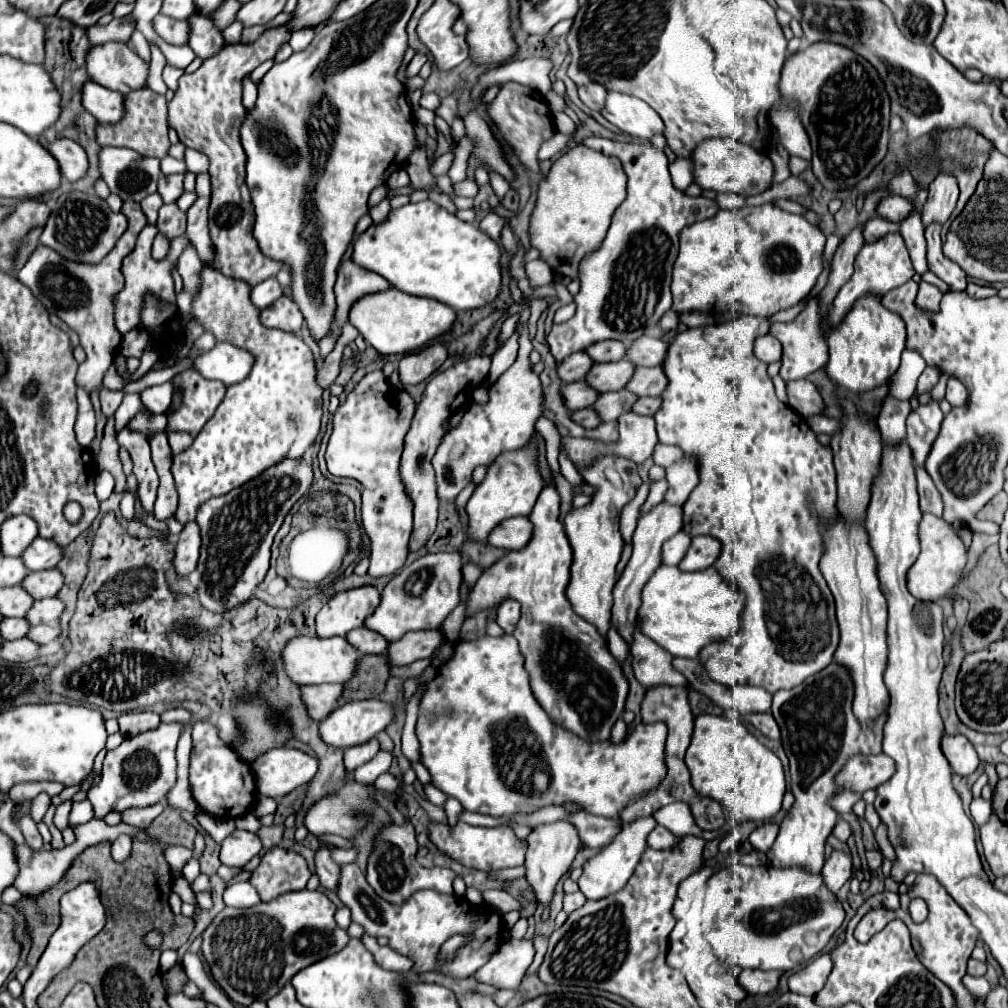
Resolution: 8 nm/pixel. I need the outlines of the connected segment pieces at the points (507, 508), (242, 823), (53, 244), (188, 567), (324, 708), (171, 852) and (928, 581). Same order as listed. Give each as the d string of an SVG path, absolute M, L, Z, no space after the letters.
M526 447L518 451L510 451L500 455L486 471L486 477L482 483L474 489L472 497L466 503L466 515L468 515L468 539L474 543L488 543L490 531L502 521L516 515L530 515L534 509L534 503L538 499L538 493L542 491L544 481L536 467L536 449Z
M246 813L246 815L242 815L242 817L236 819L236 829L256 833L260 829L260 823L258 823L258 819L252 813Z
M68 193L60 195L54 211L42 231L40 243L58 251L64 259L74 259L76 263L100 263L116 245L120 235L126 231L126 217L122 213L112 213L108 203L92 193Z
M186 523L184 531L180 533L176 545L176 557L174 557L178 575L188 575L196 569L198 551L200 551L200 529L196 523Z
M304 685L302 699L308 707L312 719L322 721L334 711L338 699L342 697L342 685Z
M164 845L166 861L172 865L172 869L182 869L184 863L192 857L192 851L180 845Z
M926 513L920 521L920 547L920 557L908 571L908 589L922 601L938 601L946 597L962 577L962 571L968 565L968 549L956 535L954 527L932 513Z

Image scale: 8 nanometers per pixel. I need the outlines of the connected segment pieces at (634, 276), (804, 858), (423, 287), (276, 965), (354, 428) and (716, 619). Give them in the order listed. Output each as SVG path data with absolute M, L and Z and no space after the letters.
M586 137L582 143L622 161L628 175L628 197L616 209L602 245L590 251L580 263L580 291L574 297L576 315L566 323L554 325L546 339L556 365L598 341L618 339L630 345L648 329L656 327L660 317L672 307L670 281L678 255L680 229L714 217L718 211L716 201L690 197L672 185L662 145L634 145L602 137Z
M834 661L830 667L818 671L818 675L812 675L798 687L774 693L772 715L780 725L782 745L790 759L794 795L794 805L782 819L778 839L768 851L768 859L774 867L804 865L816 873L822 869L824 843L838 821L838 811L830 805L830 799L844 791L844 787L836 783L838 771L842 771L852 755L882 753L888 705L886 711L874 719L874 723L870 723L870 727L862 727L854 719L852 701L854 683L850 683L850 671L846 671L846 667L838 667Z
M432 201L422 203L408 203L400 209L390 211L388 219L380 225L370 225L356 241L354 241L354 253L352 261L368 271L374 271L394 283L394 289L400 289L404 293L416 295L416 297L430 297L436 301L442 301L456 311L470 311L480 309L488 303L492 303L500 295L500 283L502 283L502 249L500 245L490 239L484 231L480 231L472 223L464 223L440 205Z
M302 889L302 891L286 893L270 903L260 903L250 909L224 907L202 933L202 955L210 967L212 977L222 987L222 991L234 1003L250 1007L258 999L268 1001L270 997L280 993L284 985L290 983L290 979L304 967L328 955L334 955L342 951L342 947L346 947L350 935L336 925L334 915L336 915L336 905L318 889L316 891Z
M382 371L368 373L346 403L334 413L334 431L326 449L328 471L336 477L352 477L362 483L362 525L370 537L368 575L388 577L402 569L408 557L408 539L412 533L412 503L404 493L398 465L404 437L414 415L412 397L392 387Z
M662 565L642 589L642 605L638 615L642 617L642 631L662 649L674 657L694 659L702 647L730 639L730 635L742 627L744 605L746 599L742 599L742 591L736 591L734 583L726 583L714 567L686 573L678 567Z

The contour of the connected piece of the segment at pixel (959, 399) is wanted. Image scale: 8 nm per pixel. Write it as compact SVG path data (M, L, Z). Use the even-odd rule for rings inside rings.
M948 379L948 387L946 387L946 401L950 405L964 405L968 399L968 391L966 387L958 381L958 379Z

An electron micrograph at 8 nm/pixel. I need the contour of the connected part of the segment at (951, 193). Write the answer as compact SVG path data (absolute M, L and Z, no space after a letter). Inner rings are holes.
M938 175L928 185L928 201L922 207L922 223L928 227L930 223L946 223L950 213L956 207L958 185L952 175Z

